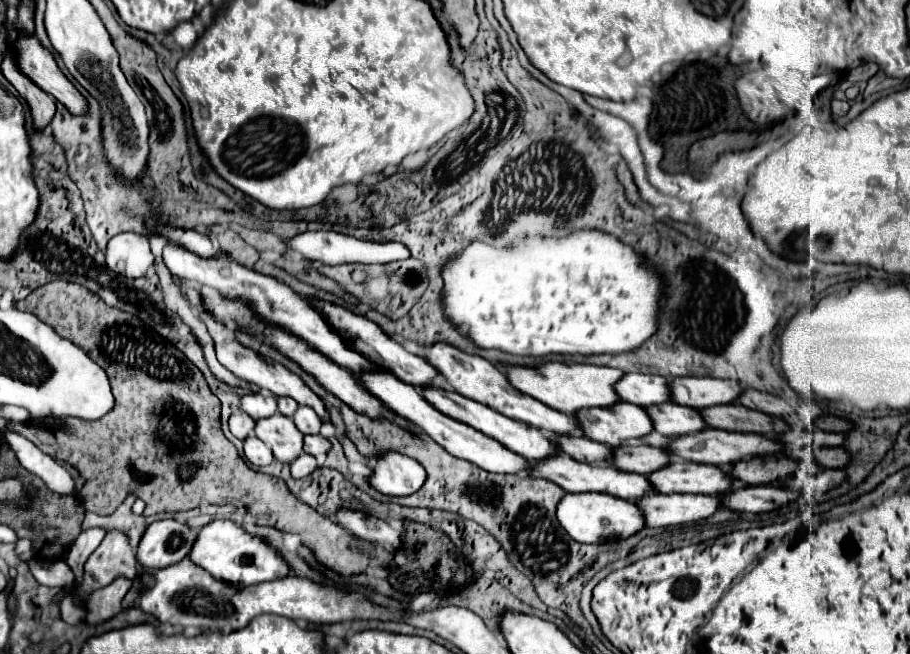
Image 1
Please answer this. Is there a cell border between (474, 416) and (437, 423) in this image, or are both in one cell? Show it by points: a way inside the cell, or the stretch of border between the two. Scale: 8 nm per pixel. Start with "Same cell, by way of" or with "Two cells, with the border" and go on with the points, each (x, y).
Two cells, with the border (433, 405), (434, 409), (441, 411), (444, 415), (454, 419), (454, 421), (459, 421), (473, 427), (476, 431), (485, 433)

